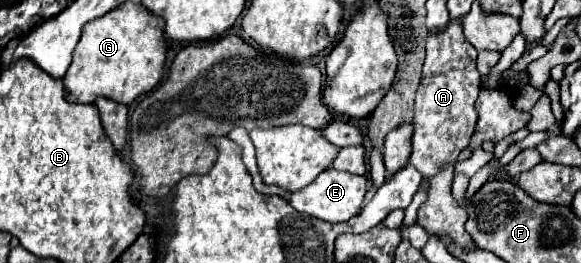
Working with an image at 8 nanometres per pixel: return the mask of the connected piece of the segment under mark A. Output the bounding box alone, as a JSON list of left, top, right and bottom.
[410,19,480,177]

